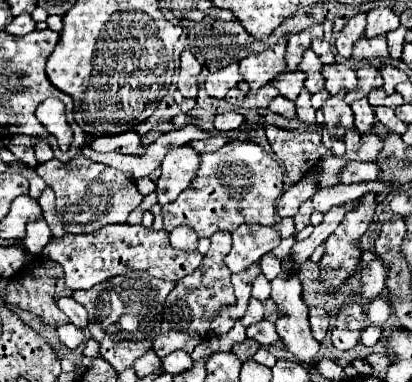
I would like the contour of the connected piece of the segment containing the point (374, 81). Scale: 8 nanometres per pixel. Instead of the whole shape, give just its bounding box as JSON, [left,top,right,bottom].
[346,66,382,104]

